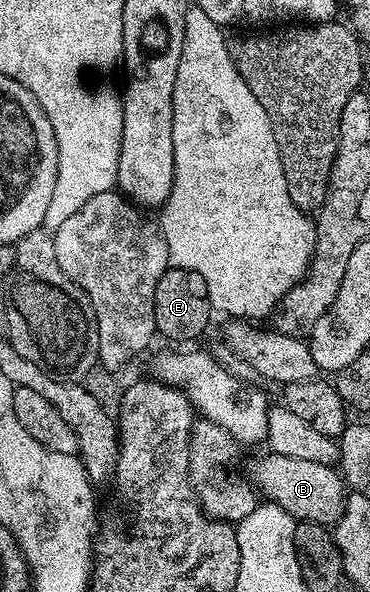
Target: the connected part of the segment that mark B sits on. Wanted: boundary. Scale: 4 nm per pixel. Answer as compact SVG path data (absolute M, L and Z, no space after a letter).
M266 453L254 467L252 482L263 500L283 507L296 521L333 525L346 508L348 488L341 474L324 463Z

